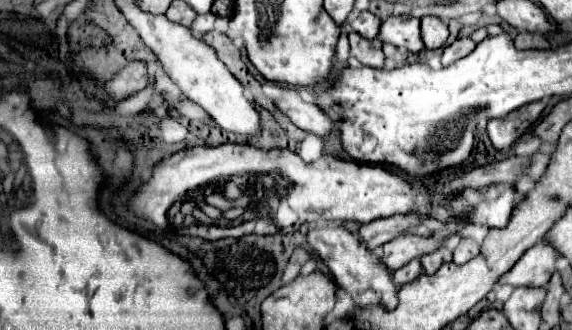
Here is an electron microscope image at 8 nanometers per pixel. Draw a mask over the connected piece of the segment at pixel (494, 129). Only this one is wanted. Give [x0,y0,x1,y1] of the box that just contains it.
[487,102,545,150]

